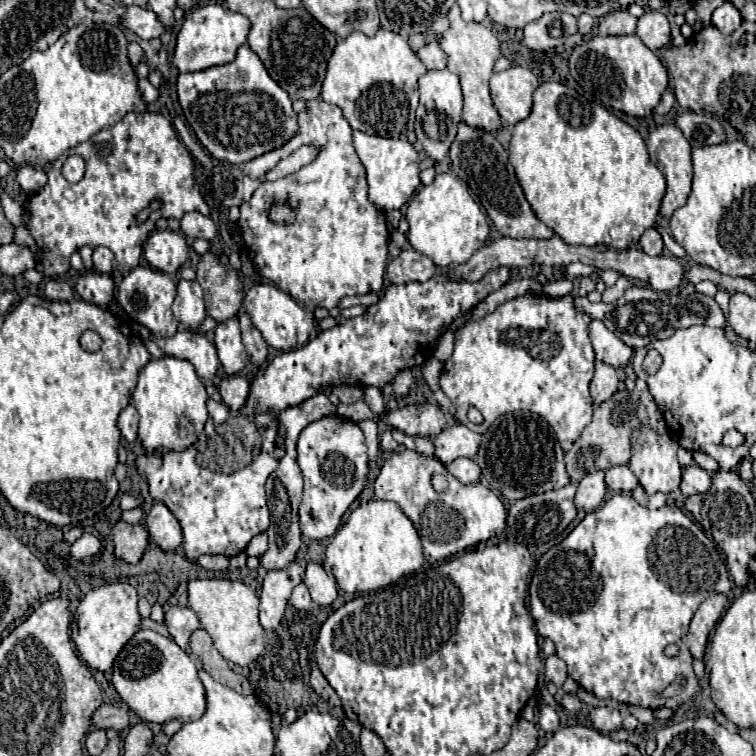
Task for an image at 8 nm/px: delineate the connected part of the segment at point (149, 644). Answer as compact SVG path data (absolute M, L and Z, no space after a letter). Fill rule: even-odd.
M138 630L114 662L112 684L120 698L142 720L154 724L180 720L182 724L188 724L206 712L206 692L198 678L198 670L196 658L188 650L182 650L172 638L154 630Z

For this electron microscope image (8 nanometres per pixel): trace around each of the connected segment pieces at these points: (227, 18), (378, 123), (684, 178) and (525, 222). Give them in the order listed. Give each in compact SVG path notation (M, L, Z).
M216 2L200 6L188 14L178 32L174 64L180 72L200 72L206 68L230 64L236 58L238 48L246 44L248 32L250 32L250 20L246 16L232 12Z
M382 28L374 36L352 32L348 38L338 40L328 60L322 100L336 104L354 130L400 138L406 128L413 129L418 108L418 78L424 72L424 64L400 34Z
M662 124L656 126L650 132L650 138L646 142L648 152L650 152L650 160L652 164L664 174L666 178L666 196L662 200L662 208L660 208L660 216L670 218L680 206L686 204L686 198L690 194L690 182L692 182L692 160L690 160L690 142L684 138L684 134L674 126L674 124Z
M458 124L458 134L450 146L452 170L470 186L480 204L486 208L496 230L508 238L552 238L554 232L536 218L530 204L524 198L524 192L514 176L514 168L508 162L508 152L496 140L494 134Z

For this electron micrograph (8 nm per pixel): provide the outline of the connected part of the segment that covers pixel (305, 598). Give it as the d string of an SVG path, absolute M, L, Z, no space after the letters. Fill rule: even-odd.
M300 584L300 586L296 586L296 588L292 590L290 602L294 604L296 610L310 610L310 608L312 608L312 600L310 600L308 588L306 588L304 584Z

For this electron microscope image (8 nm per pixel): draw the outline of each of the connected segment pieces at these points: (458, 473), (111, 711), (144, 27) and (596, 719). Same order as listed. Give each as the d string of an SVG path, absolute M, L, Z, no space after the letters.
M458 458L454 460L450 466L446 466L448 472L452 476L456 476L456 480L460 480L462 484L476 484L480 482L480 468L474 460L470 458Z
M102 704L94 714L92 714L92 726L100 730L114 728L116 732L128 728L128 714L112 704Z
M128 6L124 16L120 18L120 24L138 34L142 40L158 38L164 32L156 14L150 8L140 8L140 6Z
M596 706L590 710L590 720L592 720L594 728L602 734L610 734L610 732L622 728L622 714L616 708Z

